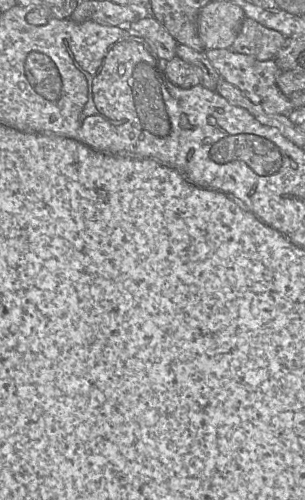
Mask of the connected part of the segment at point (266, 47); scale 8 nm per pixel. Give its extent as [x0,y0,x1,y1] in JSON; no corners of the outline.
[229,17,286,61]

